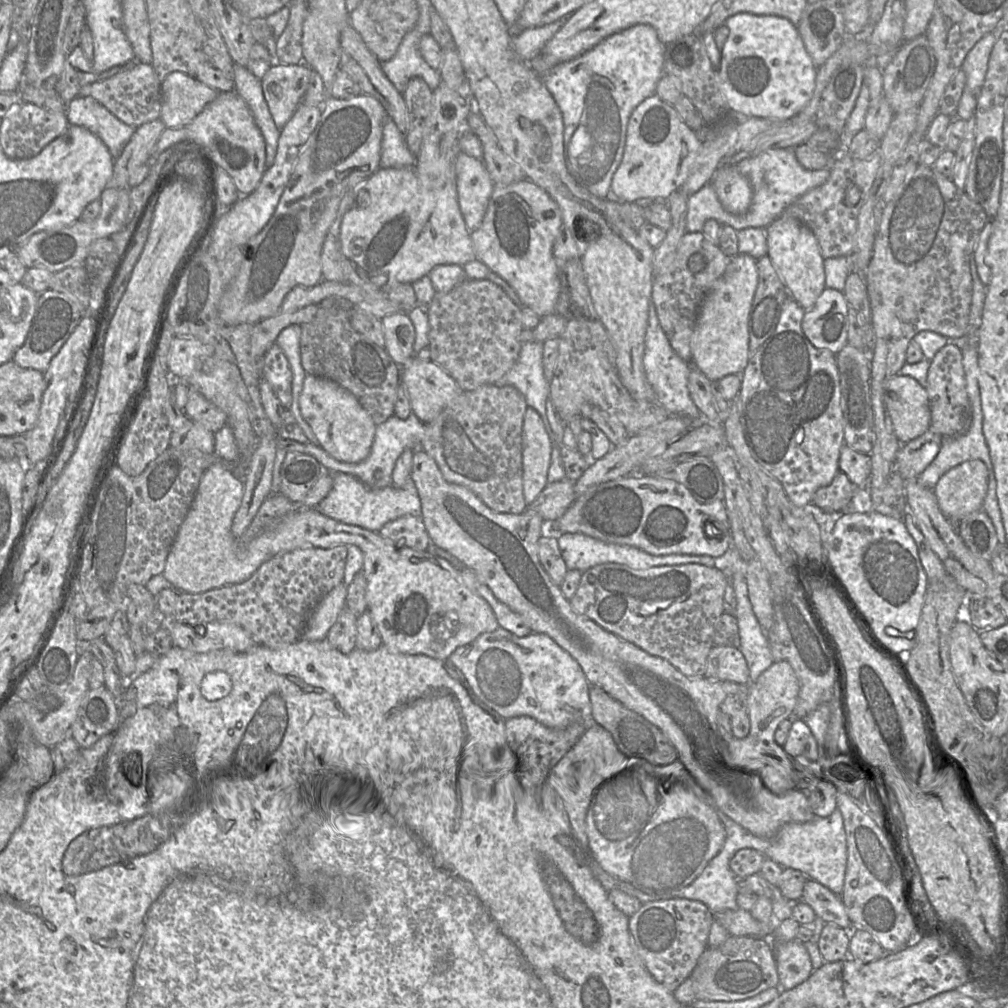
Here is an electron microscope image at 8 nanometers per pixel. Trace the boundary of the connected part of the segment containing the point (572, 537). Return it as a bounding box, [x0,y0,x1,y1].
[557,533,715,572]

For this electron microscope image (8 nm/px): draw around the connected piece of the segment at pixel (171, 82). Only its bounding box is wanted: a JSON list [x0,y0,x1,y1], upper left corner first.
[160,71,220,128]

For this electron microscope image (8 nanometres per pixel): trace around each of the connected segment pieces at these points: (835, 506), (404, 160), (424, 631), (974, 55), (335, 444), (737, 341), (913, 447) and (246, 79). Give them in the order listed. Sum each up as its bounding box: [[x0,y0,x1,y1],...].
[[812,471,856,512],[379,119,416,169],[162,461,499,660],[956,33,997,121],[299,375,377,463],[690,254,758,382],[895,426,943,480],[233,64,281,169]]

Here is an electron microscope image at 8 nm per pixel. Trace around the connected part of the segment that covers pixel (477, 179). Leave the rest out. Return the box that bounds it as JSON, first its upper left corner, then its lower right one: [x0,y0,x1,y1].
[454,152,495,232]

